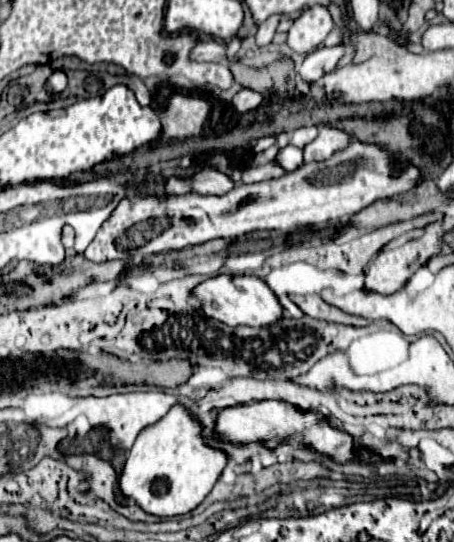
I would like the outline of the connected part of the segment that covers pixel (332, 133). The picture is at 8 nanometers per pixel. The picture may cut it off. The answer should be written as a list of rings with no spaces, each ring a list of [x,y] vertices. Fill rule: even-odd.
[[[321,126],[317,138],[305,146],[305,162],[327,160],[335,152],[345,150],[351,142],[355,142],[353,134],[349,134],[337,126]]]

